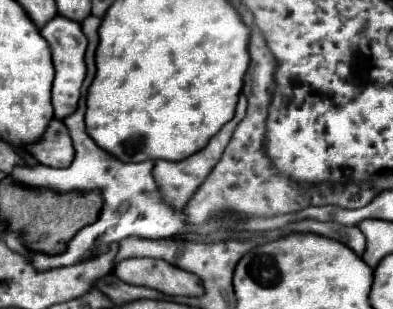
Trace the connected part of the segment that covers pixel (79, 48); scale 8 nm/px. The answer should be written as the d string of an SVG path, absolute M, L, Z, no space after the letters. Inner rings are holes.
M54 16L54 20L50 20L40 34L46 38L46 42L50 44L52 50L52 62L54 62L54 70L56 70L56 78L54 78L54 86L52 86L52 106L54 106L54 118L56 120L64 120L66 116L70 116L76 110L78 98L80 98L80 88L86 76L86 64L84 64L84 52L86 52L86 36L80 30L80 24L72 22L72 20L64 20L64 16Z

